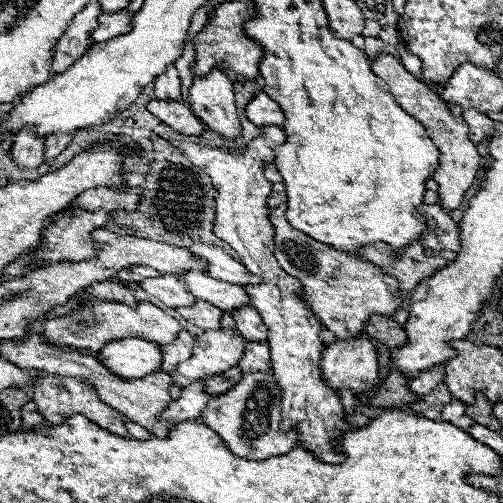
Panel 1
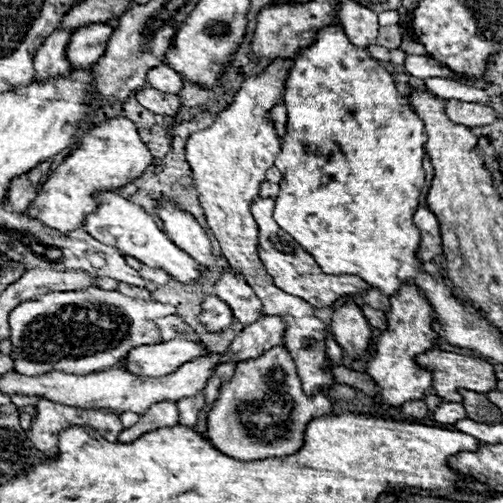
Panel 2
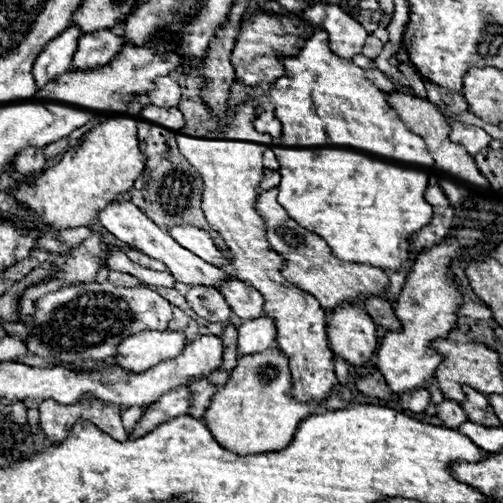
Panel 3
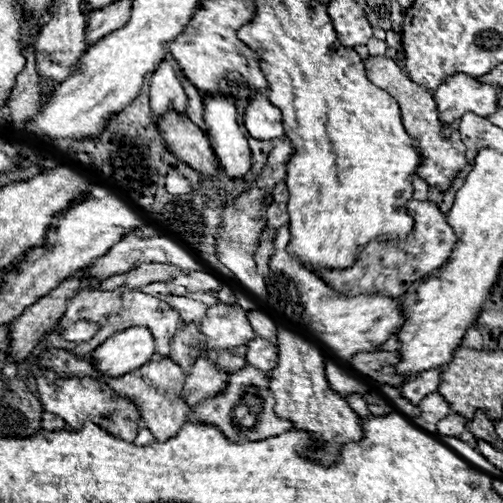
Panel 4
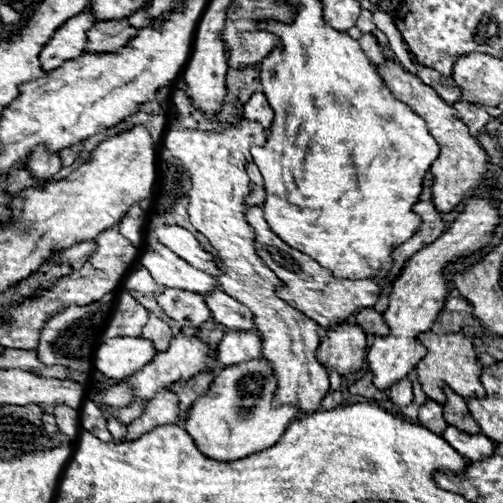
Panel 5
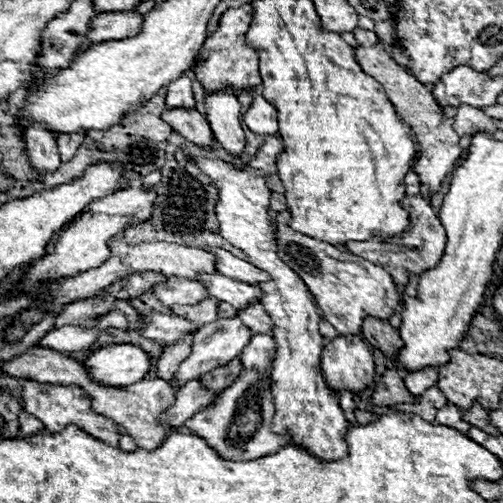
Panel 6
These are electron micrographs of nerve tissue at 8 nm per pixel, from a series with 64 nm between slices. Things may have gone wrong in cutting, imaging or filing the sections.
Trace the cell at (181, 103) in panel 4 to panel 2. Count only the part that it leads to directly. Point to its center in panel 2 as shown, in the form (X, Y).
(165, 79)

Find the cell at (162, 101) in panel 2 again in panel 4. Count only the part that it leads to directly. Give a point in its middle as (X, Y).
(186, 140)

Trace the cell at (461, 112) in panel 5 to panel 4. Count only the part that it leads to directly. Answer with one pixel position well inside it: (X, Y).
(476, 132)

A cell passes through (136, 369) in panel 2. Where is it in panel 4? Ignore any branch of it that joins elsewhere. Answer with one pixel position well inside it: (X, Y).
(119, 354)

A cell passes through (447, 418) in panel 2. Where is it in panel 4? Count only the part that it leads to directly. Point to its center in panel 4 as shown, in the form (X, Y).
(454, 427)

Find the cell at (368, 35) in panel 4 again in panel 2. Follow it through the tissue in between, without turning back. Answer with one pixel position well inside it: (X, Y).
(360, 26)

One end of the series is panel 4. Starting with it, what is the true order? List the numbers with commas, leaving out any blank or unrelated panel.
4, 6, 1, 5, 3, 2

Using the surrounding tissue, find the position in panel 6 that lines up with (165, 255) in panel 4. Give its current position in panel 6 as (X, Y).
(156, 267)

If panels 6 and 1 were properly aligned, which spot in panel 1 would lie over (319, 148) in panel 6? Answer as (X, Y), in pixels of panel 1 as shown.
(327, 141)

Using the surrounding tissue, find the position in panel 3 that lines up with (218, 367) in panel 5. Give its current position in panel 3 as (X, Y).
(236, 359)

